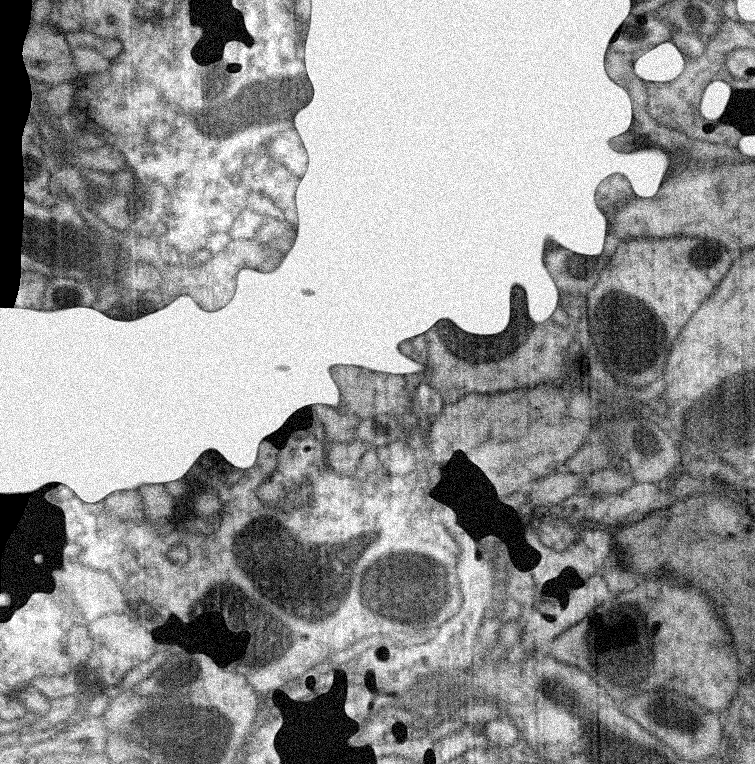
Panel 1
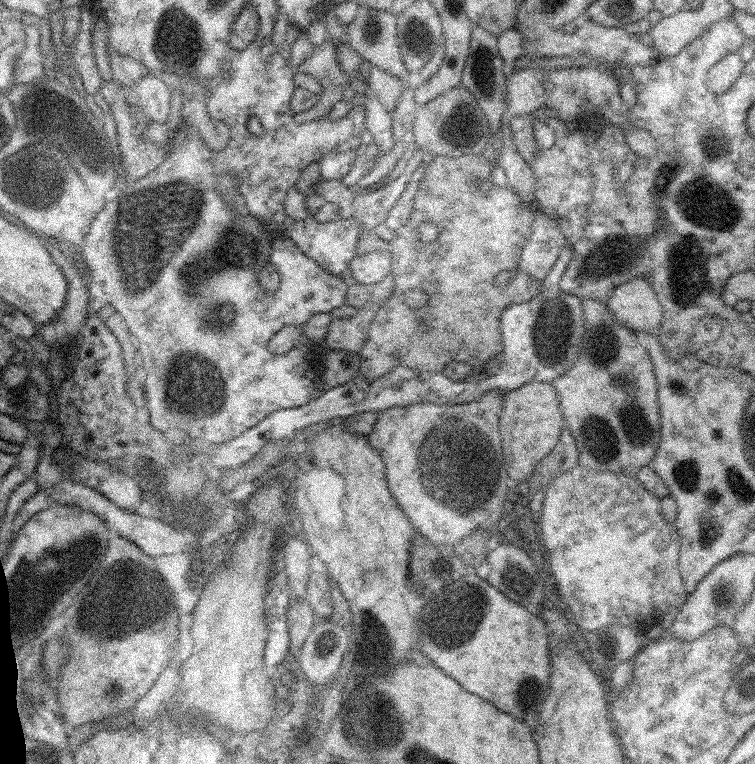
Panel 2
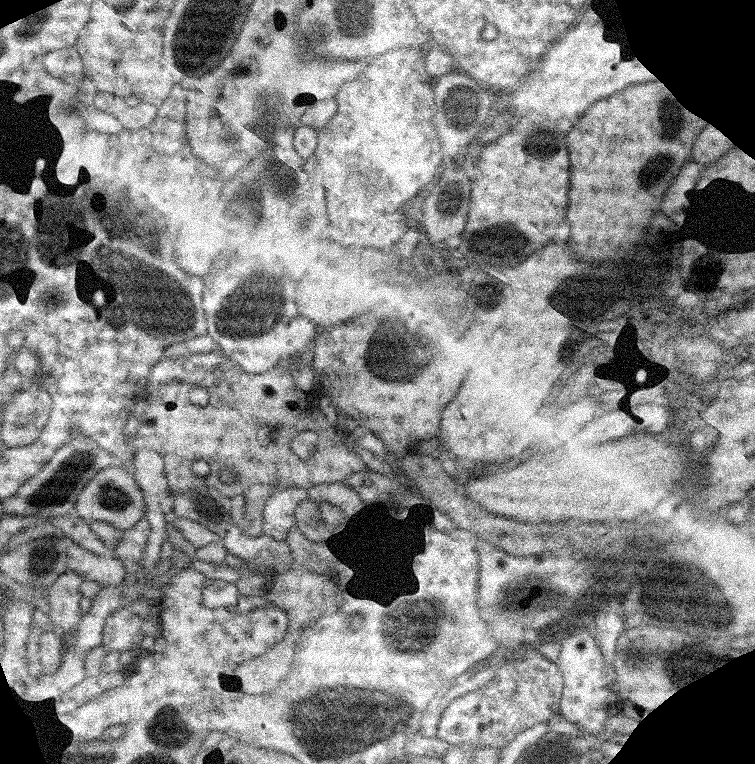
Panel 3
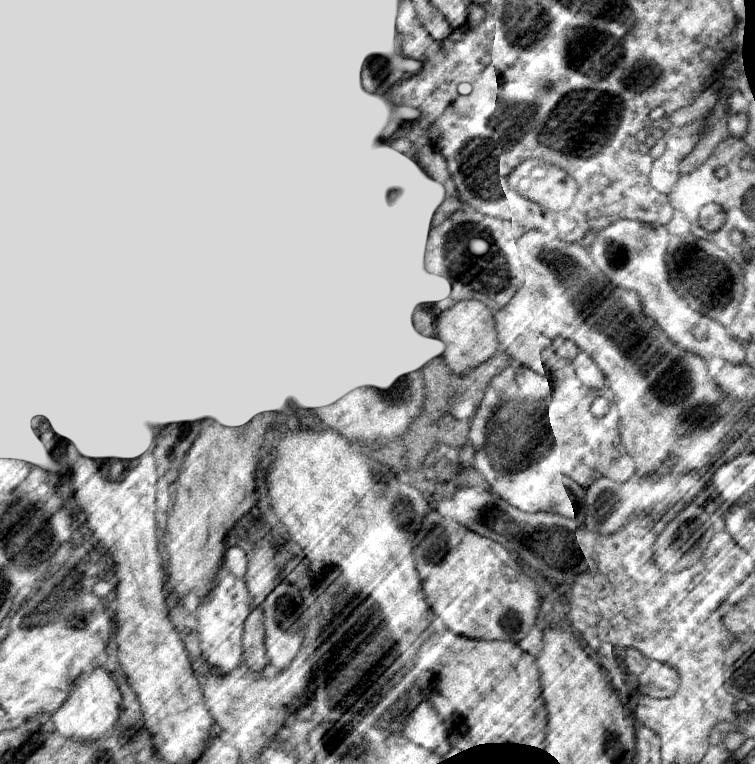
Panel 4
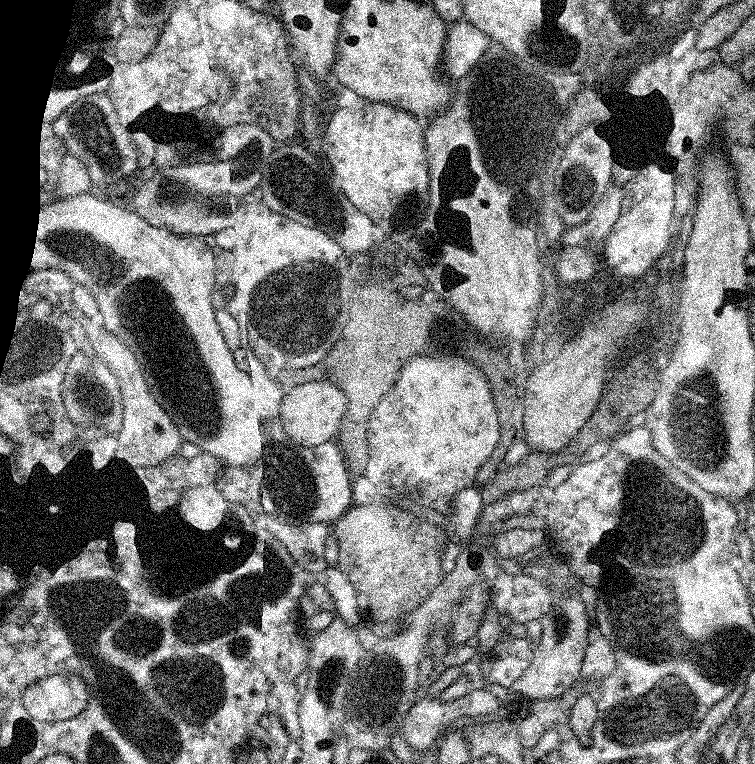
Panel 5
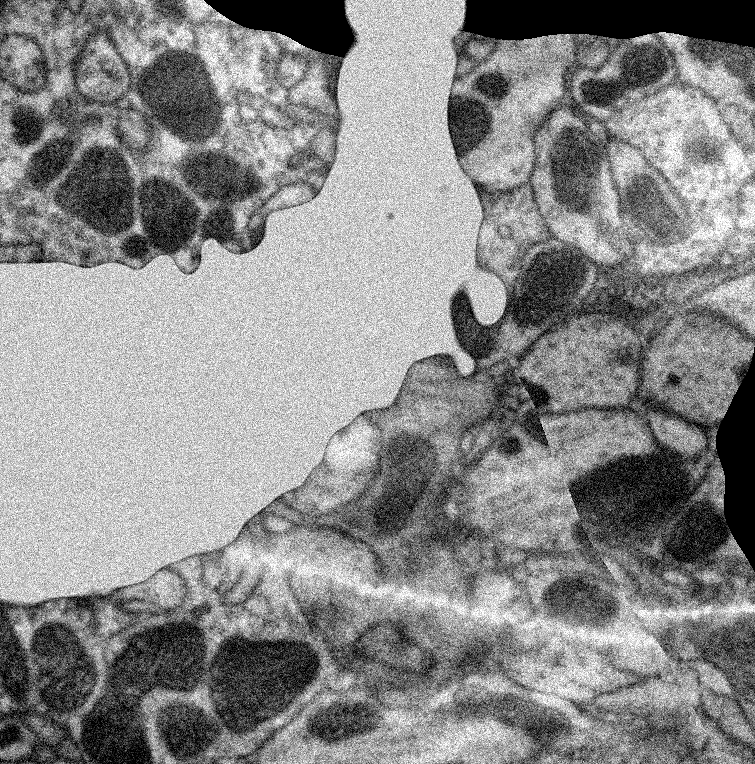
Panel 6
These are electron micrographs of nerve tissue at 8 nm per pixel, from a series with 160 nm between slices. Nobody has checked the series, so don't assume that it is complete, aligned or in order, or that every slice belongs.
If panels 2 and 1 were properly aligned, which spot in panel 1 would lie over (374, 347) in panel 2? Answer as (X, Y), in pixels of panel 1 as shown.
(361, 402)

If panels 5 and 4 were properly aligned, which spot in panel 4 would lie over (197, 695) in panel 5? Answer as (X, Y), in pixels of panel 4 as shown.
(520, 15)

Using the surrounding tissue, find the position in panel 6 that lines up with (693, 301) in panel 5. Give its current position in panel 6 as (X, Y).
(470, 717)

